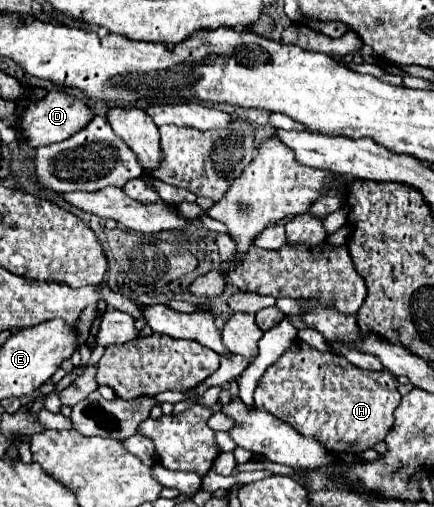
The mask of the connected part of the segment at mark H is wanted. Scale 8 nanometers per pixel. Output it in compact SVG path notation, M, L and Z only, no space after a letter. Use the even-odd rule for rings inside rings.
M295 339L293 345L273 363L267 367L259 385L255 389L255 407L263 409L281 421L289 423L301 435L313 435L323 443L329 451L339 453L353 453L359 455L367 449L373 449L379 441L385 441L387 433L393 427L393 411L399 405L401 395L393 383L393 375L383 371L367 371L351 365L345 357L337 357L331 353L321 353L307 343Z

